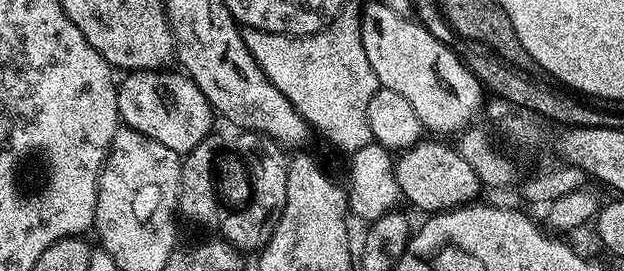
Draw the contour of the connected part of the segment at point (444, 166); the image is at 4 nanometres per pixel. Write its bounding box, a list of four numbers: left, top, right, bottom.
[394,139,482,215]

